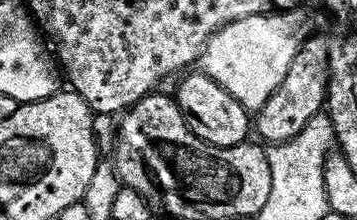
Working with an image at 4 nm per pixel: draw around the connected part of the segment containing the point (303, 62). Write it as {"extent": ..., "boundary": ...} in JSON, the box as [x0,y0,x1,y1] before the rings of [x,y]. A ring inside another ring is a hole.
{"extent":[252,34,331,145],"boundary":[[[317,34],[307,36],[305,42],[296,50],[296,58],[292,58],[292,66],[288,66],[288,74],[284,74],[284,82],[274,91],[274,96],[268,98],[263,108],[257,109],[256,119],[252,128],[257,139],[267,145],[283,144],[285,140],[291,140],[313,116],[323,111],[326,102],[326,87],[328,86],[328,58],[330,57],[331,45]]]}

